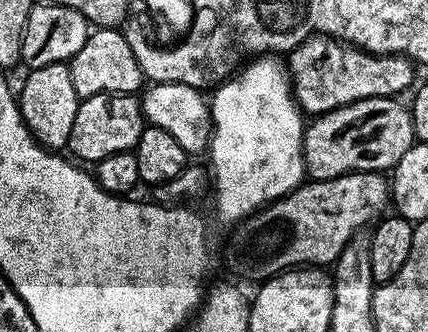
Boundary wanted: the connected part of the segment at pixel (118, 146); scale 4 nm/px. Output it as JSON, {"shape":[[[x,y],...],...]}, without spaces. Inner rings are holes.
{"shape":[[[100,93],[96,97],[88,97],[81,100],[76,109],[76,121],[72,121],[72,133],[68,144],[69,154],[83,164],[97,165],[101,159],[112,153],[134,151],[138,146],[138,138],[142,136],[143,126],[142,105],[137,94]]]}

